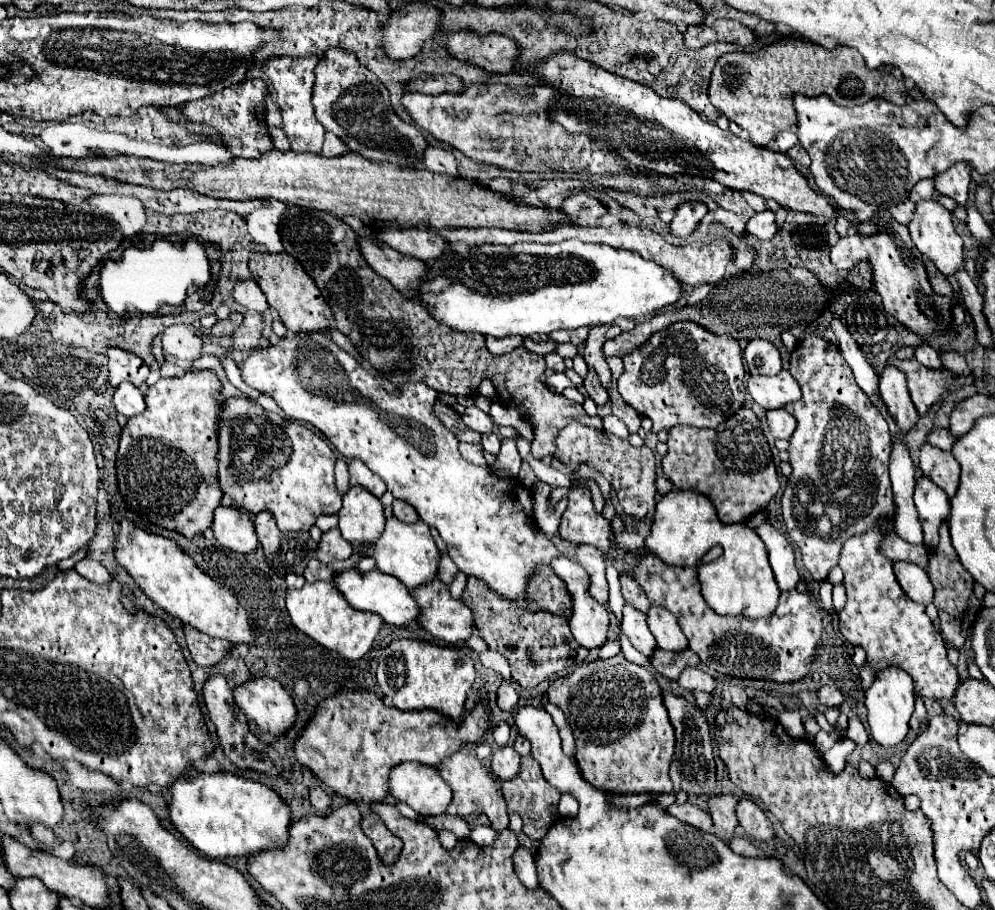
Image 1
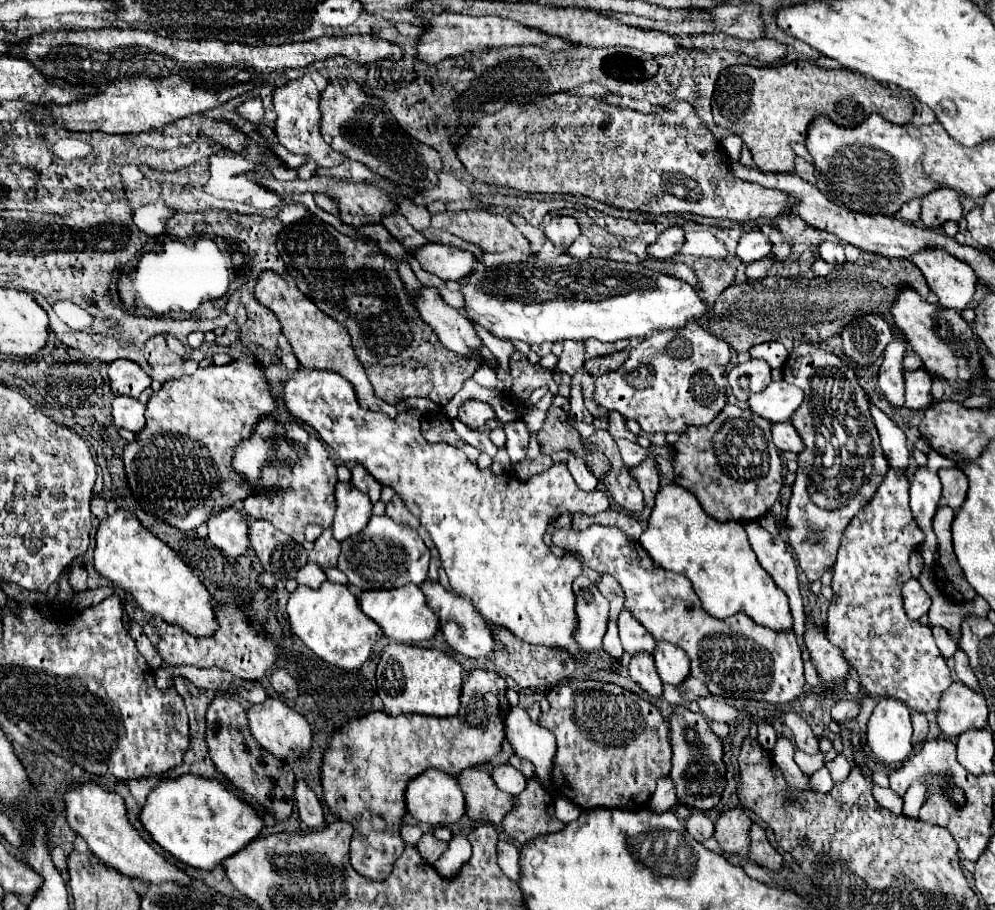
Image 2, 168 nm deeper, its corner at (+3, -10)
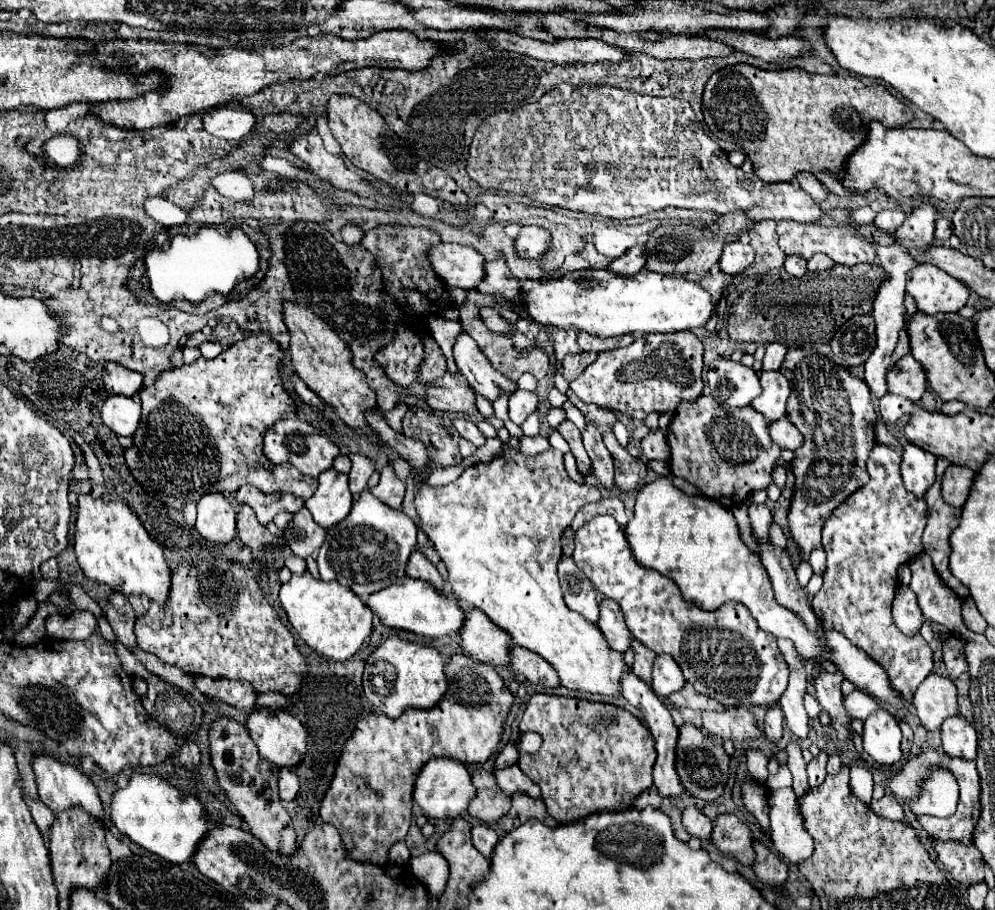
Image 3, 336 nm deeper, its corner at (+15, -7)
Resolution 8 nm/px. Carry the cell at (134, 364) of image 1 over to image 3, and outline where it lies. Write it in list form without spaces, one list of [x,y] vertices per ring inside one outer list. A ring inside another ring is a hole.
[[[106,363],[104,367],[104,389],[108,393],[134,397],[142,387],[142,375],[130,371],[118,363]]]

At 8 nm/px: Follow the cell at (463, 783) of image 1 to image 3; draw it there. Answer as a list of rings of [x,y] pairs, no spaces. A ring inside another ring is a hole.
[[[478,767],[472,773],[472,783],[476,787],[474,799],[468,803],[468,813],[488,825],[496,823],[510,809],[510,797],[496,785],[496,779],[486,769]]]

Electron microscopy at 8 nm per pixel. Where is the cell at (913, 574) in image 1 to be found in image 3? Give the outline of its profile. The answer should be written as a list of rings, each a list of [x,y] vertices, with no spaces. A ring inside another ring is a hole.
[[[900,583],[894,603],[892,603],[892,617],[896,627],[904,633],[904,635],[914,635],[920,631],[922,623],[924,623],[924,615],[918,607],[918,599],[914,595],[914,591]]]

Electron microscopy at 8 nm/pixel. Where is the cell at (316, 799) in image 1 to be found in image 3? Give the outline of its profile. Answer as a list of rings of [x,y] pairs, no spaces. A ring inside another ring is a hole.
[[[280,769],[280,779],[278,779],[278,787],[280,787],[280,799],[282,801],[292,801],[300,789],[296,775],[290,769]]]

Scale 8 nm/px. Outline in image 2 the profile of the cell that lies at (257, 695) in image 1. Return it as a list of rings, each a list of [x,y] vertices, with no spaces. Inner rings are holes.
[[[266,698],[262,704],[254,704],[248,710],[248,722],[250,722],[252,736],[260,742],[260,746],[264,746],[276,758],[296,760],[296,758],[302,758],[304,754],[308,754],[308,750],[312,746],[312,730],[310,730],[308,720],[302,714],[298,714],[296,710],[288,708],[278,698]]]

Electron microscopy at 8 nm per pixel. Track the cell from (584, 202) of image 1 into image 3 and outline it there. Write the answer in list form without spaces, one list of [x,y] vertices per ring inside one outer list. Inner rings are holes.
[[[538,225],[524,227],[520,231],[520,235],[516,237],[518,255],[528,257],[528,259],[538,259],[542,253],[546,253],[548,243],[550,243],[550,233]]]

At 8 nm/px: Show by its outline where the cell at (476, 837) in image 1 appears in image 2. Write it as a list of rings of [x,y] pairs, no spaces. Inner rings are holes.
[[[454,836],[448,842],[448,850],[432,866],[440,876],[454,878],[460,872],[460,866],[464,866],[464,862],[468,862],[470,854],[472,854],[472,846],[470,846],[468,838],[466,836]]]

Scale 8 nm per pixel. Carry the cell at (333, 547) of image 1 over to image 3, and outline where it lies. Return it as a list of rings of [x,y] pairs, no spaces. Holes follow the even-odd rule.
[[[306,507],[294,515],[294,521],[284,531],[284,539],[292,547],[294,555],[298,555],[302,559],[306,559],[306,557],[316,559],[316,555],[324,543],[324,537],[326,537],[324,527],[320,527],[312,519],[312,515]]]

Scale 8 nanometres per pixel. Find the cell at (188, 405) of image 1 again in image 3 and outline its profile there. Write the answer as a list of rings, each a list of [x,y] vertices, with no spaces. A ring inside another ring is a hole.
[[[250,335],[250,337],[246,337],[246,339],[238,341],[238,343],[234,343],[230,349],[222,351],[216,359],[204,359],[204,357],[200,357],[200,359],[196,359],[192,365],[182,365],[182,367],[174,367],[174,369],[164,371],[164,373],[154,381],[154,385],[150,385],[150,387],[146,387],[146,389],[142,389],[142,391],[138,393],[138,397],[140,397],[140,401],[142,401],[142,419],[140,419],[140,427],[138,427],[136,435],[132,437],[132,439],[134,439],[134,445],[128,447],[128,449],[124,449],[124,459],[126,459],[126,465],[128,465],[130,473],[132,473],[132,477],[134,477],[152,497],[156,497],[160,503],[164,503],[164,505],[168,505],[168,507],[172,507],[172,509],[182,509],[186,501],[194,501],[194,503],[196,503],[196,501],[198,501],[202,495],[206,495],[206,493],[224,493],[224,495],[234,493],[234,491],[238,491],[244,483],[250,483],[250,485],[258,487],[262,493],[280,493],[280,491],[284,489],[284,493],[298,495],[298,497],[304,499],[304,501],[310,499],[310,497],[314,495],[316,487],[318,487],[318,481],[316,481],[314,477],[306,477],[306,475],[302,475],[300,471],[296,471],[296,469],[290,467],[290,465],[284,465],[284,473],[282,473],[278,467],[274,467],[272,463],[268,463],[266,457],[264,457],[264,453],[262,453],[262,437],[264,437],[266,429],[268,429],[270,425],[274,425],[278,419],[282,419],[286,413],[292,413],[292,411],[294,411],[294,403],[292,403],[292,399],[290,399],[290,393],[282,387],[282,381],[280,381],[280,373],[278,373],[280,359],[282,359],[282,349],[278,347],[278,343],[276,343],[274,339],[270,339],[268,335]]]

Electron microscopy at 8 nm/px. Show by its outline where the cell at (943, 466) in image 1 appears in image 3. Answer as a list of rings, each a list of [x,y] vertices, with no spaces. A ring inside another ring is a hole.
[[[950,465],[942,475],[942,499],[952,507],[962,507],[968,497],[972,477],[974,471],[968,471],[968,467]]]

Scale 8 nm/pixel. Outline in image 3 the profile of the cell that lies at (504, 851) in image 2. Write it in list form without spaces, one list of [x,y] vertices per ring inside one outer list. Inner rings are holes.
[[[476,825],[472,827],[472,843],[486,859],[490,859],[494,853],[494,847],[498,845],[498,833],[488,825]]]

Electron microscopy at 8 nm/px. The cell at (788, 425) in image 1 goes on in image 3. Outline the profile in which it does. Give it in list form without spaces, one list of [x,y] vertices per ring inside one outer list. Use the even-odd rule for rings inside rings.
[[[786,417],[778,419],[776,423],[770,423],[770,437],[780,449],[796,451],[802,445],[802,435],[796,427],[792,427],[792,423]]]

